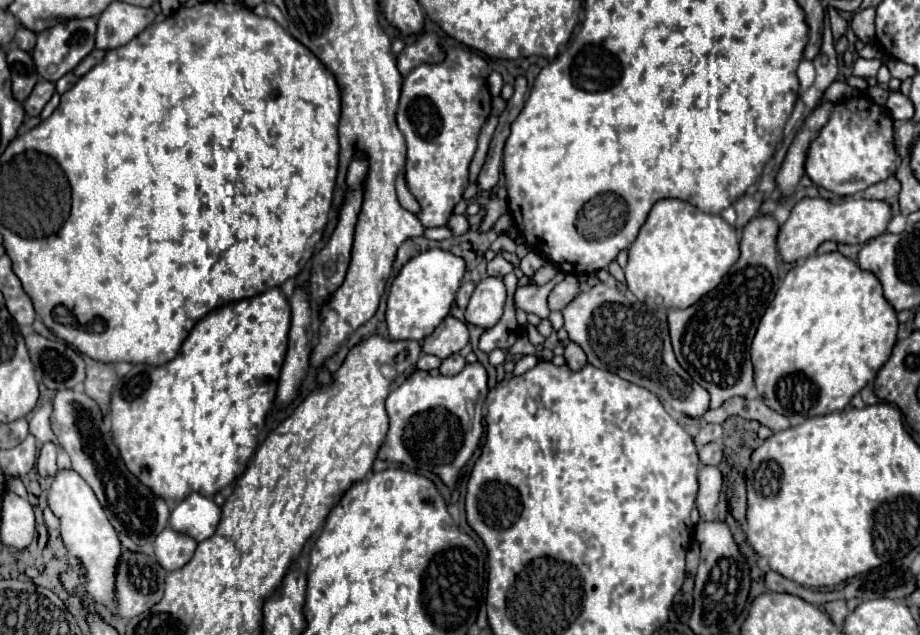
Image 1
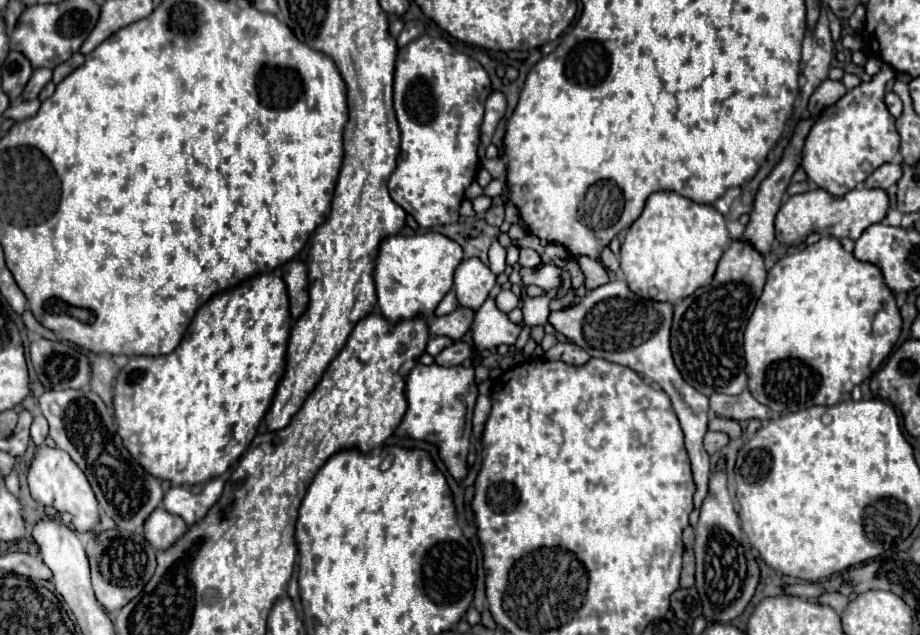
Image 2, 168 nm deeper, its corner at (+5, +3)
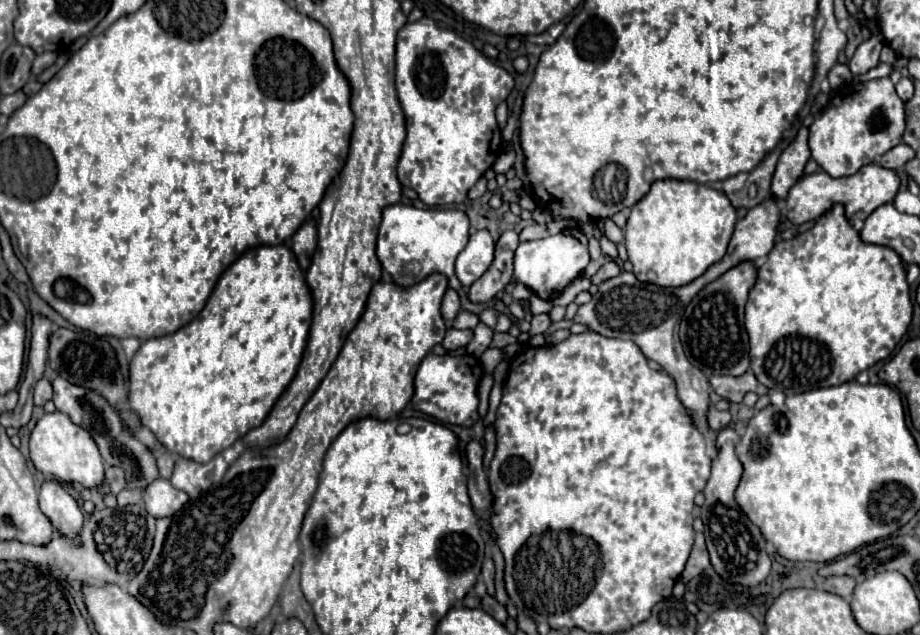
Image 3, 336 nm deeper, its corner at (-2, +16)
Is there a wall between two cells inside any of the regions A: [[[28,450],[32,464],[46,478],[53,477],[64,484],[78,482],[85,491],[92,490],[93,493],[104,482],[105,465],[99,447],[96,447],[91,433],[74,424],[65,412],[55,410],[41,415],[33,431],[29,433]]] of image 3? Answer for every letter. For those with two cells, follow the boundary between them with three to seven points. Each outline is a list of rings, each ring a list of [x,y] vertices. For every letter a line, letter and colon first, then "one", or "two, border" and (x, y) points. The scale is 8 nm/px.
A: one

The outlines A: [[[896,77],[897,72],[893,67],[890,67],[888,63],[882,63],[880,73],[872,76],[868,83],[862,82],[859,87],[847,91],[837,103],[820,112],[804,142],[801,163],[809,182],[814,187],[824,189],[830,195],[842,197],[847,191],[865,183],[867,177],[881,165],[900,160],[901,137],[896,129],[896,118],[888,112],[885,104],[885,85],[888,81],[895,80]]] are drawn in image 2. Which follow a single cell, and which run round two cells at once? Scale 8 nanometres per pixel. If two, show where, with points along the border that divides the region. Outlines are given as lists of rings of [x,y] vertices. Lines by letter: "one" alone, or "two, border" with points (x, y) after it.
A: one

